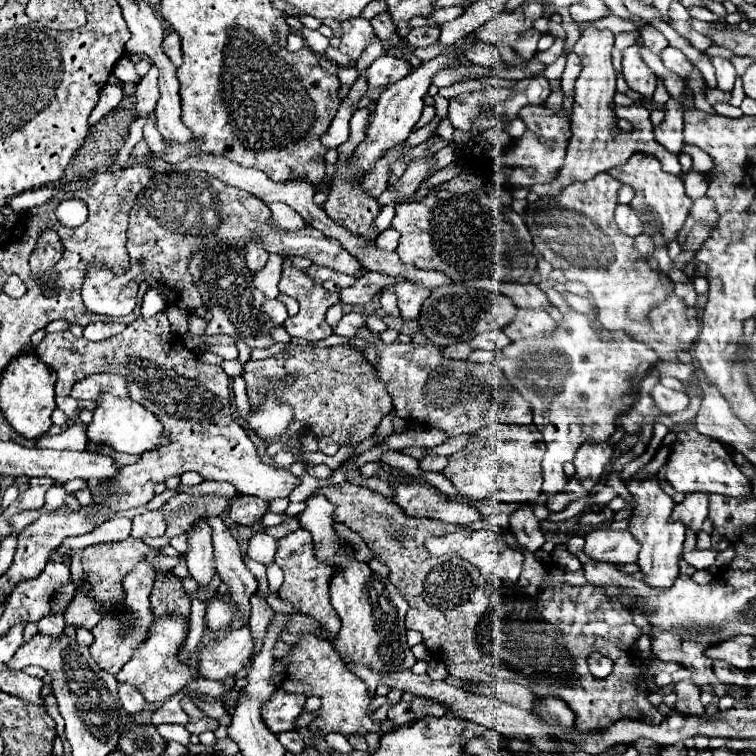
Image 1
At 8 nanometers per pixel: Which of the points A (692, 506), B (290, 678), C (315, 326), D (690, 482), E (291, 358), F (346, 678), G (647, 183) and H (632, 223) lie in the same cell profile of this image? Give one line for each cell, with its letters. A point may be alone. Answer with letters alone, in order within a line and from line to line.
A
B F
C
D
E
G
H

